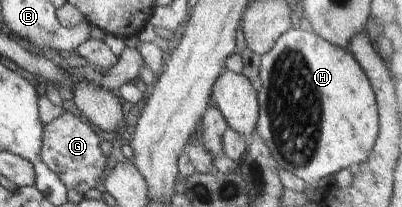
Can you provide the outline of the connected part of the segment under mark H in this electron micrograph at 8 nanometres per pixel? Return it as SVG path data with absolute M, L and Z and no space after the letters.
M292 27L278 37L270 52L261 56L259 76L260 84L257 85L257 96L260 108L255 132L262 138L262 142L268 146L268 150L272 152L272 156L274 156L274 160L278 163L280 169L284 169L294 174L294 176L298 176L310 188L319 188L318 182L323 177L333 176L333 174L344 168L353 169L353 167L364 164L368 160L369 154L374 148L376 138L378 138L378 132L380 132L377 102L366 73L348 50L342 50L342 48L326 42L326 40L320 38L314 31L307 32Z

